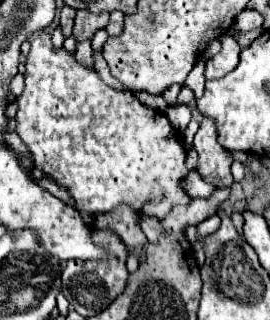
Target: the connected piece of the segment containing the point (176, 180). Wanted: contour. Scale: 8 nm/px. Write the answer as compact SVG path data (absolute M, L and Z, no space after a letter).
M49 32L31 38L31 52L25 66L25 92L17 98L17 134L33 154L35 168L69 192L77 212L97 216L125 204L139 216L163 220L171 208L191 202L181 188L181 182L189 172L185 166L181 134L171 126L163 112L141 104L131 92L115 90L105 84L93 68L79 64L73 52L55 48Z

